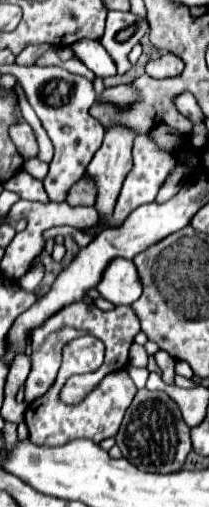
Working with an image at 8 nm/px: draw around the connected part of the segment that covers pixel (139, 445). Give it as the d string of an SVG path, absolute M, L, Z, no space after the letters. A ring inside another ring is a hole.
M139 389L133 403L129 405L121 429L115 437L121 453L141 471L179 471L185 463L185 457L191 451L189 427L183 421L183 415L177 403L163 391Z

